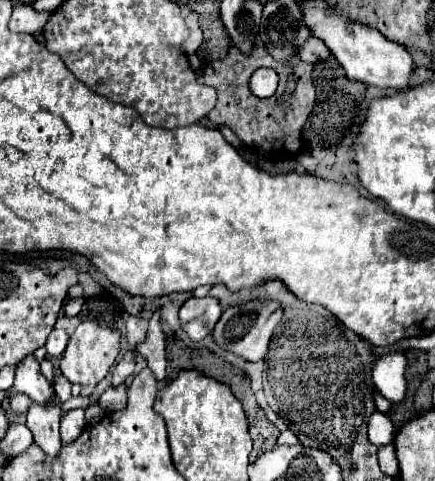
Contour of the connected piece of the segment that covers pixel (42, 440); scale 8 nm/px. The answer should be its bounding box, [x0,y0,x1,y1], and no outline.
[26,402,62,456]

